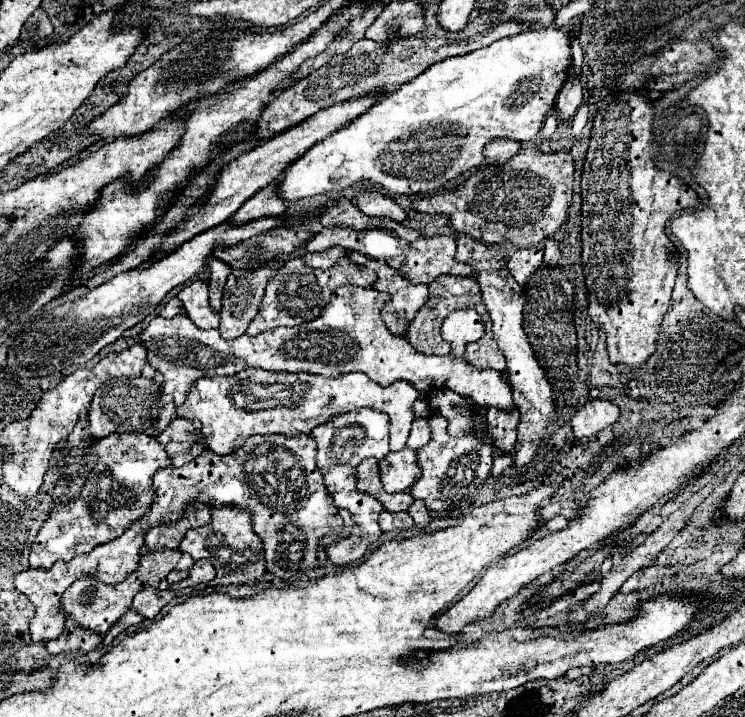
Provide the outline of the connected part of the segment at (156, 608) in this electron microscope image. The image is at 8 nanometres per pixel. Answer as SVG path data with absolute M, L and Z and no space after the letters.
M145 588L133 598L131 610L135 610L135 612L143 614L145 618L153 620L163 610L163 606L165 606L163 592L159 588Z

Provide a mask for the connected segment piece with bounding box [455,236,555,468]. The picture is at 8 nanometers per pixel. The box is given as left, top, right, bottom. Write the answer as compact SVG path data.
M457 236L455 240L457 240L455 260L471 266L473 278L481 286L483 304L493 322L493 338L499 344L499 348L507 360L507 372L509 372L509 380L513 384L513 398L517 400L517 406L521 410L521 422L517 426L517 442L515 442L515 452L513 452L513 466L525 468L531 464L533 456L537 454L537 450L541 446L541 436L545 434L547 424L549 424L547 420L551 420L555 416L555 402L553 402L551 386L549 386L543 370L539 368L537 358L535 358L535 354L527 342L527 336L523 332L523 326L521 326L523 324L523 306L525 306L523 288L509 274L503 248L487 246L469 236Z

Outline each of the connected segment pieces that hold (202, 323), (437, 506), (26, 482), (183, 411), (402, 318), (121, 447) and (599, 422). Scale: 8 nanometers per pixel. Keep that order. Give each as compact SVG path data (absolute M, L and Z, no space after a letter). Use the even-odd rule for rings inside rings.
M193 280L177 294L177 298L199 328L219 328L219 312L215 312L209 304L205 280Z
M441 414L431 416L433 436L429 446L423 446L417 452L417 464L421 466L421 478L407 488L413 498L425 502L427 510L431 512L447 512L453 504L461 504L475 494L475 490L487 480L491 472L491 454L493 454L493 440L477 438L477 436L463 436L453 438L447 434L447 420Z
M135 344L131 348L125 348L121 352L111 352L107 354L99 364L95 364L91 370L77 370L69 376L65 376L55 388L47 390L39 404L35 406L35 410L31 412L29 418L25 420L17 420L13 424L7 424L3 428L3 478L5 482L13 488L13 490L29 490L31 494L23 494L27 496L37 496L41 484L43 484L43 476L47 472L47 464L49 464L49 456L55 448L55 444L59 440L63 440L73 426L77 424L77 420L83 416L83 412L87 410L87 406L93 400L95 390L109 378L139 378L143 366L147 364L147 350L143 344Z
M277 372L277 384L259 384L241 374L237 376L213 376L201 378L189 392L189 400L177 408L177 416L201 422L201 434L205 444L217 454L229 454L237 450L253 434L285 434L299 436L309 434L317 424L327 422L331 416L357 410L375 408L391 418L391 444L393 452L399 452L407 444L411 430L413 402L419 392L407 380L397 380L383 388L369 380L365 374L349 372L337 378L327 378L309 372Z
M348 251L348 258L365 264L365 268L373 268L379 276L375 290L389 292L391 302L385 306L385 322L393 334L405 334L409 320L413 320L415 312L425 304L427 300L427 286L425 284L413 284L409 278L401 276L395 268L385 264L383 260L369 260L363 254L356 251Z
M137 432L109 434L101 440L93 440L85 452L95 458L95 466L89 470L81 492L71 500L65 500L71 478L57 480L53 490L53 510L31 546L29 562L33 568L51 568L55 560L69 562L75 556L89 554L99 544L119 538L153 502L153 474L171 464L169 456L153 436ZM107 498L117 498L117 506L109 504Z
M591 400L587 406L583 406L573 418L571 428L575 438L593 436L611 424L615 424L619 418L619 408L607 400Z

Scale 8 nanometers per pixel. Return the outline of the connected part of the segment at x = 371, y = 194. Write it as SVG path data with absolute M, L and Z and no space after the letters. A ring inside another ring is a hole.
M363 190L355 196L357 208L367 216L377 218L391 218L395 222L403 222L407 218L407 212L389 196L379 194L375 190Z

